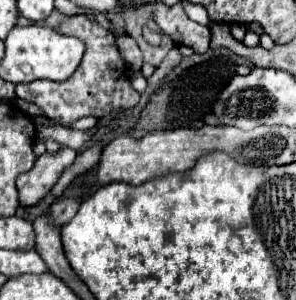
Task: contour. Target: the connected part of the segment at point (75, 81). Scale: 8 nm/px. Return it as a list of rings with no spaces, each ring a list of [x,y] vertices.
[[[72,16],[70,20],[62,22],[58,26],[60,32],[74,34],[86,42],[86,54],[82,58],[82,66],[76,68],[76,72],[64,80],[64,82],[52,82],[52,80],[34,80],[34,82],[22,82],[16,84],[16,96],[36,104],[46,118],[60,120],[64,126],[72,124],[74,120],[82,116],[94,116],[104,118],[112,110],[128,110],[134,108],[140,100],[140,94],[130,86],[128,68],[116,48],[116,42],[108,30],[104,30],[98,24],[92,24],[86,16]]]

